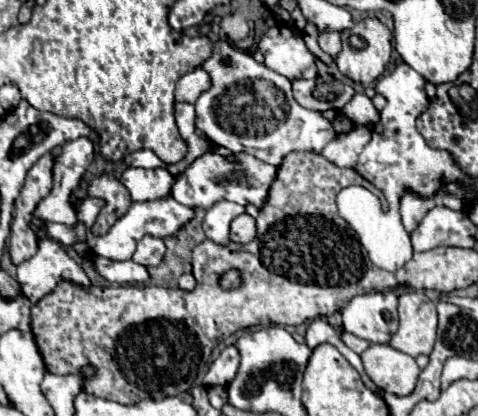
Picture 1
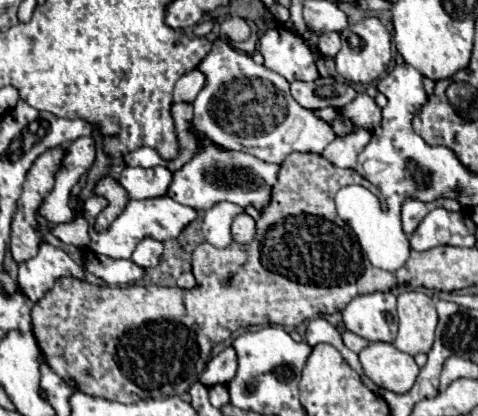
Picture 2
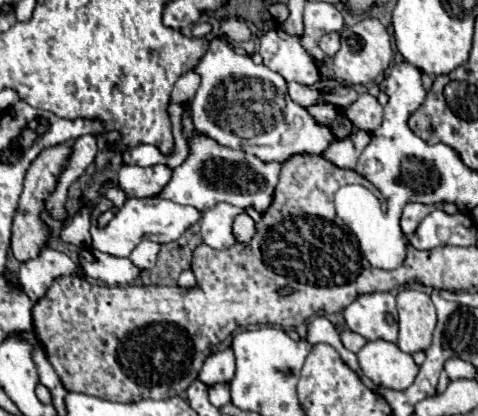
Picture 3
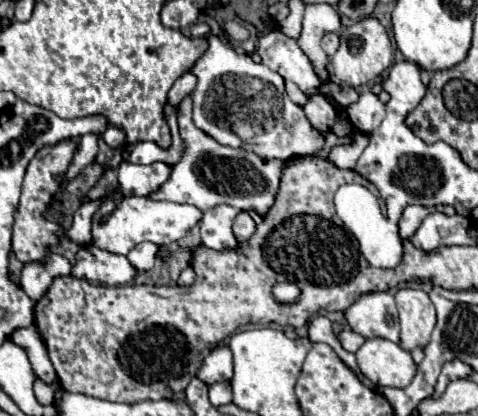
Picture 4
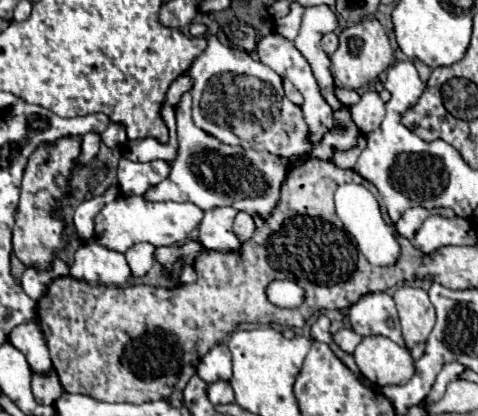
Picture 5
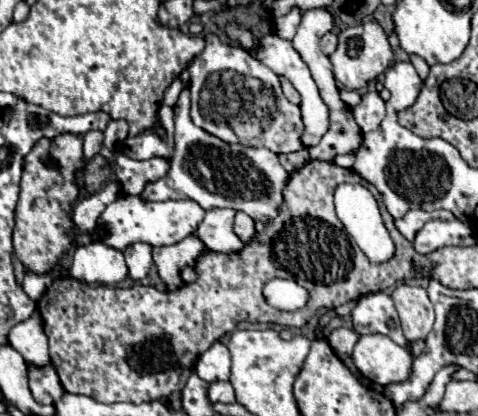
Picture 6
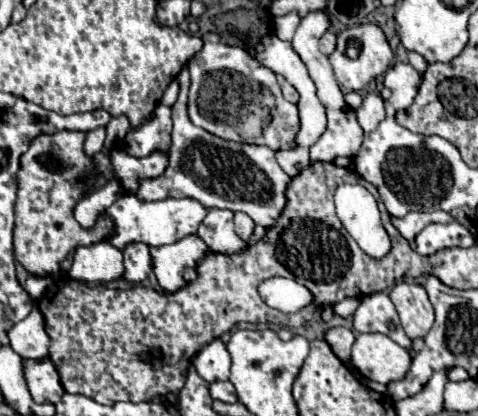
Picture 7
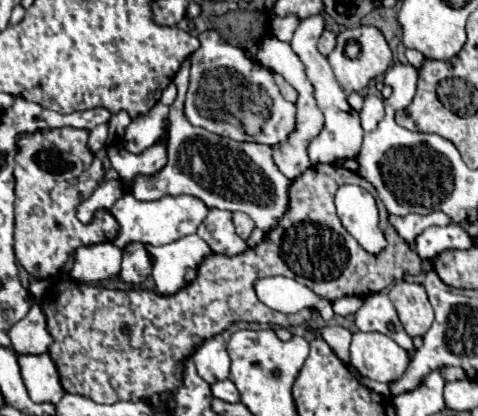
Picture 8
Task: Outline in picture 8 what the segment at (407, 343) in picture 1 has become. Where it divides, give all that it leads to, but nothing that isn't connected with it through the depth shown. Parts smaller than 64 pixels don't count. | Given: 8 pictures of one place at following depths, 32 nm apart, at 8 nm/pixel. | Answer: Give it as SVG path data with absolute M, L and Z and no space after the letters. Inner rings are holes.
M398 282L388 292L390 302L394 304L400 322L404 330L414 336L424 336L428 328L432 326L434 312L426 298L426 290L422 284L410 284L410 282Z

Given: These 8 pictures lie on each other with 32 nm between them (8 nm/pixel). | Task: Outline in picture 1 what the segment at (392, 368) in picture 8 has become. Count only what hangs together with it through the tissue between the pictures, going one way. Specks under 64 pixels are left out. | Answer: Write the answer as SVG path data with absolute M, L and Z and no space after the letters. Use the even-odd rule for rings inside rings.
M370 344L360 358L370 380L386 392L406 396L416 386L420 374L418 364L412 356L392 348L390 344Z

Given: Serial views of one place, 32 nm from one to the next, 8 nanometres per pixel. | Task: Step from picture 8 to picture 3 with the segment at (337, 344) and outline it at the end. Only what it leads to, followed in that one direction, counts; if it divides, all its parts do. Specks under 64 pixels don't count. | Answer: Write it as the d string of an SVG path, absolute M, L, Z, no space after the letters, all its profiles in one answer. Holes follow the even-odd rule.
M344 330L344 332L340 332L340 340L342 340L342 344L350 350L350 352L358 352L364 344L366 344L366 338L362 338L360 334L354 334L352 330Z

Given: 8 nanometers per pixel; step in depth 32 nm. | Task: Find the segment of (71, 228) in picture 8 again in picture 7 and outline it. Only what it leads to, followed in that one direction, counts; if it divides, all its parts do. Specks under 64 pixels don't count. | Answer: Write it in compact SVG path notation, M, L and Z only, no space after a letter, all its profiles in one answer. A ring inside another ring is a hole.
M74 130L40 134L30 140L28 150L20 156L14 254L32 276L44 278L58 274L60 264L76 246L96 244L114 234L114 222L106 214L100 214L92 228L82 228L74 218L74 206L92 190L88 174L98 166L90 156L86 156L84 140L86 132Z

